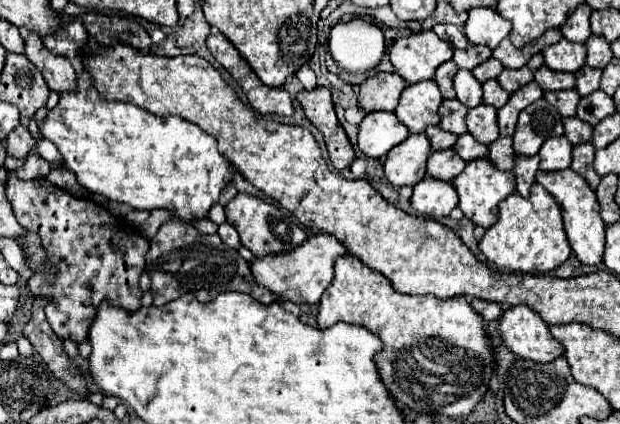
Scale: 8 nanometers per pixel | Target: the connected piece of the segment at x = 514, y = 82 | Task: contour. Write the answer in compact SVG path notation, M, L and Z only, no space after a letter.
M535 54L535 56L533 56L523 68L519 68L519 70L505 68L505 70L499 74L497 82L501 84L503 90L507 90L509 94L513 94L515 90L519 90L521 86L525 86L527 82L533 80L533 74L535 74L535 70L537 70L539 66L543 66L543 56L541 56L541 54Z

